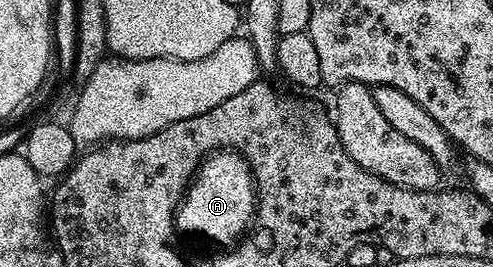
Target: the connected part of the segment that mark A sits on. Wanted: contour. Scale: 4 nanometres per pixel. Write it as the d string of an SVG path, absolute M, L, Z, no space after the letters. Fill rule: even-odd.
M217 150L209 154L201 162L196 174L184 192L184 199L176 210L176 229L181 235L193 234L196 238L205 238L213 242L216 248L231 248L244 237L256 213L256 183L252 176L252 168L241 154L234 150Z

